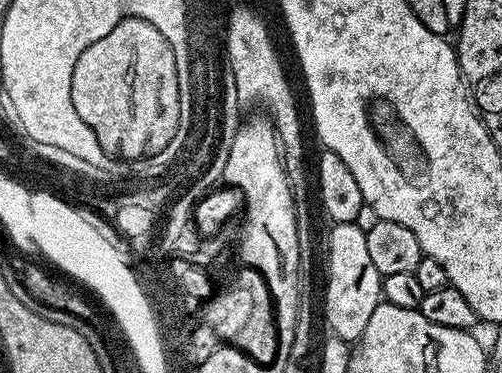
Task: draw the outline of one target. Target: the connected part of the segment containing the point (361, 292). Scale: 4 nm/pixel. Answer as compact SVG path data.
M333 224L328 233L328 286L324 289L324 317L328 320L327 328L349 343L359 342L362 331L366 331L366 323L370 323L370 315L374 315L374 307L382 300L382 278L378 267L370 260L370 250L366 247L366 233L353 224Z

